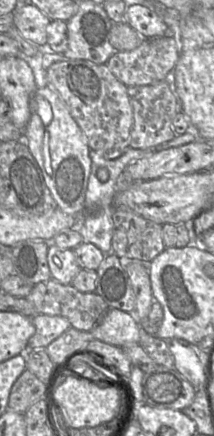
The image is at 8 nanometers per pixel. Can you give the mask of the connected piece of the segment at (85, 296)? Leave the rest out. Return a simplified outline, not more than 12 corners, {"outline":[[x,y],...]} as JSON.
{"outline":[[52,278],[25,298],[36,314],[91,332],[109,309],[96,292]]}

